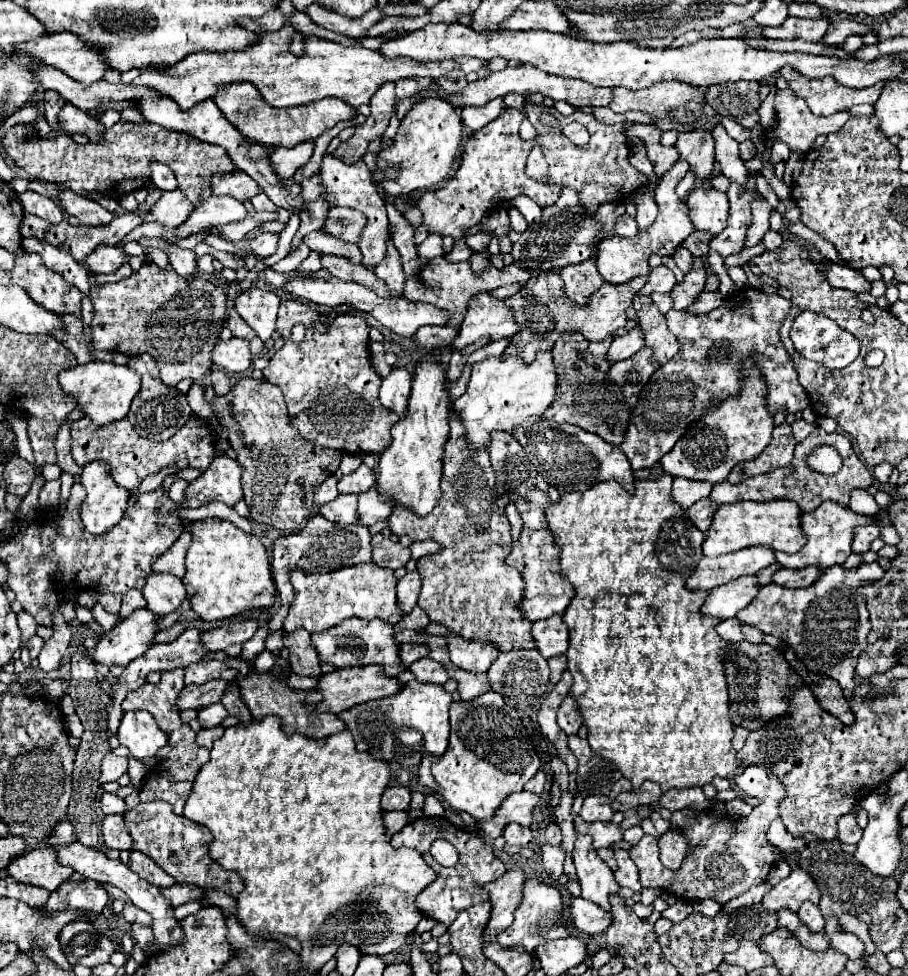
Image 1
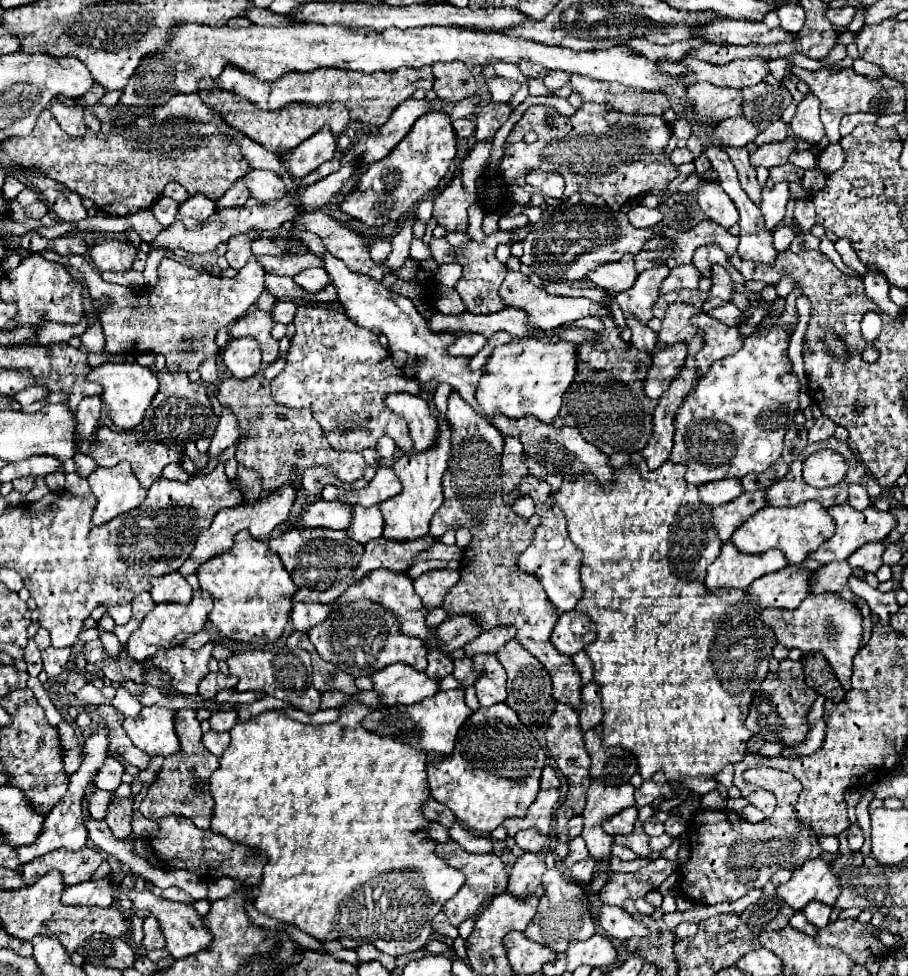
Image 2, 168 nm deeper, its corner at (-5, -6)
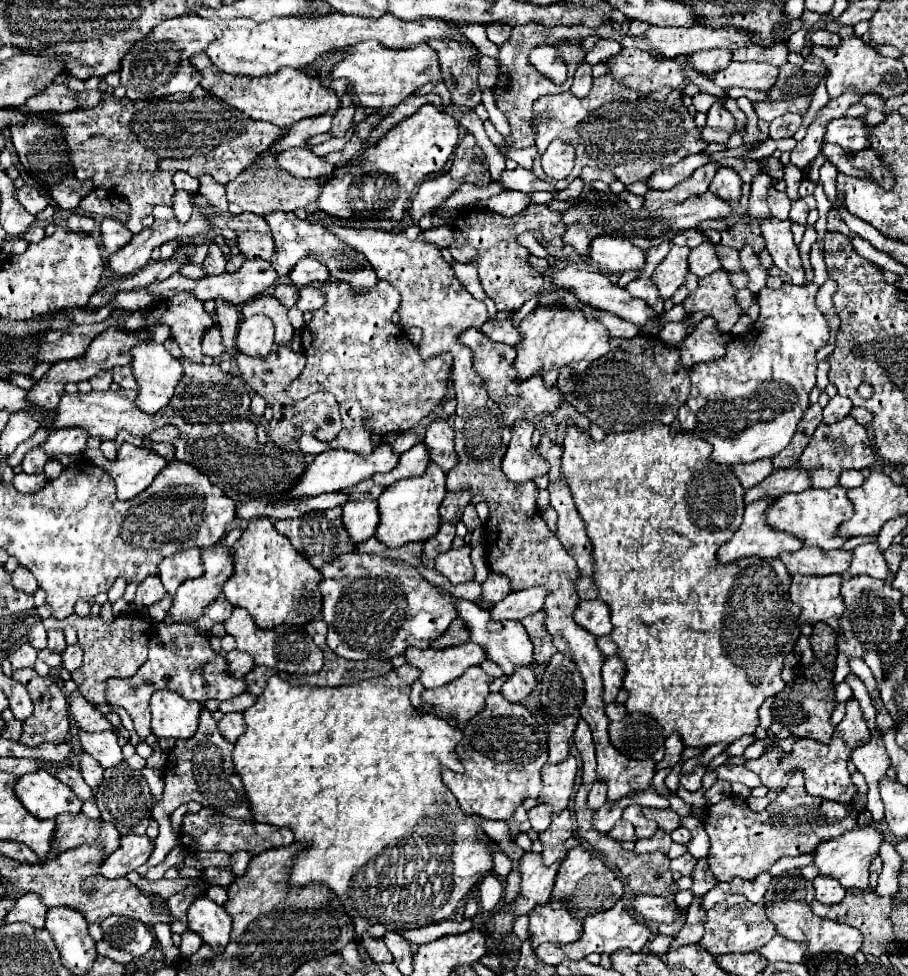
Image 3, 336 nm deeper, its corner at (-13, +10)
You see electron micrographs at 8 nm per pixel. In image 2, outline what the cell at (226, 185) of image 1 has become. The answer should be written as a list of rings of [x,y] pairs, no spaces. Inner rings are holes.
[[[252,170],[242,180],[244,180],[246,188],[250,190],[250,198],[256,198],[260,202],[278,200],[284,196],[284,184],[280,184],[280,180],[276,180],[274,172]]]

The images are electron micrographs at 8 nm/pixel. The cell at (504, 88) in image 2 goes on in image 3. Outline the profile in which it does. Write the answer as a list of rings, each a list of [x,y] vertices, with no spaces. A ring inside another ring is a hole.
[[[456,22],[456,30],[458,30],[468,42],[472,42],[482,54],[496,58],[498,46],[488,40],[486,28],[484,28],[482,24],[460,24],[460,22]]]

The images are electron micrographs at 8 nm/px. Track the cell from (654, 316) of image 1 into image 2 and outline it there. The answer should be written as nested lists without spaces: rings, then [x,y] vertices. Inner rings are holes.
[[[680,290],[680,296],[674,304],[668,306],[666,316],[662,318],[662,328],[658,340],[664,344],[682,342],[688,348],[688,354],[696,354],[702,348],[702,336],[688,324],[692,314],[700,312],[706,292],[700,290]]]

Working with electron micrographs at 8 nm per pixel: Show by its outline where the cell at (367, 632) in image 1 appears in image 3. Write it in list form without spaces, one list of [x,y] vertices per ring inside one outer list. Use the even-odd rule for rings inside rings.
[[[352,550],[350,554],[344,554],[330,564],[324,564],[320,568],[320,574],[324,576],[320,590],[324,596],[322,614],[328,624],[328,646],[346,660],[368,660],[368,658],[394,658],[406,652],[406,648],[428,648],[430,640],[438,638],[446,632],[450,622],[458,616],[456,610],[456,598],[438,588],[436,584],[430,584],[414,566],[402,562],[402,560],[388,560],[378,554],[366,554],[360,550]]]

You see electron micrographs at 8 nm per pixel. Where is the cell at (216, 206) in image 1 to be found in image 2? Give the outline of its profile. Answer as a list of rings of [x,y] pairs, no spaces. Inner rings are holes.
[[[238,180],[218,202],[216,202],[216,212],[224,210],[224,208],[238,208],[248,200],[248,190],[244,188],[242,180]]]

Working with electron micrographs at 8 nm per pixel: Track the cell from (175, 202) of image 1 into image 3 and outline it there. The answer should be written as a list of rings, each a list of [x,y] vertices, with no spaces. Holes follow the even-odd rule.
[[[202,176],[200,178],[200,190],[198,190],[200,196],[208,198],[212,206],[220,208],[220,210],[228,210],[228,200],[226,200],[226,192],[224,192],[224,186],[218,184],[212,176]]]

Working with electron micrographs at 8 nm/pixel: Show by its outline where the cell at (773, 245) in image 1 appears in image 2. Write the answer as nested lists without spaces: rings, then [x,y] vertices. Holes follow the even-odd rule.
[[[778,226],[778,228],[774,230],[774,248],[776,248],[778,252],[788,250],[790,242],[794,240],[794,236],[796,236],[796,234],[794,234],[790,228],[786,228],[786,226]]]

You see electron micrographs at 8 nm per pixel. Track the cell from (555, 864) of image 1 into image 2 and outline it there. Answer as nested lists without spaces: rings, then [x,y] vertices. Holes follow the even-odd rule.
[[[578,836],[578,838],[574,838],[570,844],[568,844],[568,856],[566,858],[562,858],[562,868],[572,868],[576,862],[580,862],[580,860],[584,860],[588,856],[588,848],[586,848],[586,844],[584,844],[584,840]]]

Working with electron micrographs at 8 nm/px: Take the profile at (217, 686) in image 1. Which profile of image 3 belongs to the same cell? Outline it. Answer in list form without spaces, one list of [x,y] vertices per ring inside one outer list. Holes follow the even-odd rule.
[[[256,666],[256,670],[244,678],[246,684],[248,684],[248,692],[252,692],[252,694],[256,694],[256,696],[262,694],[262,690],[264,690],[264,686],[266,686],[266,682],[268,682],[268,678],[270,678],[272,674],[274,674],[272,668]]]

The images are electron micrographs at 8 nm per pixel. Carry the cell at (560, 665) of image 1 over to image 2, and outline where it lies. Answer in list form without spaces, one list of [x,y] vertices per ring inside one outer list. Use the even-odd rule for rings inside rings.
[[[578,652],[578,654],[572,658],[572,662],[574,662],[574,668],[578,670],[578,674],[580,674],[580,678],[582,678],[582,686],[588,684],[588,682],[592,680],[592,662],[588,660],[588,656],[584,656],[584,652]]]

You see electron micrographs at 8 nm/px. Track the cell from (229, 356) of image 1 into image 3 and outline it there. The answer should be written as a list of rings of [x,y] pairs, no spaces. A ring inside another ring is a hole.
[[[250,316],[242,320],[236,336],[238,350],[246,356],[264,358],[270,354],[274,344],[274,324],[268,316]]]

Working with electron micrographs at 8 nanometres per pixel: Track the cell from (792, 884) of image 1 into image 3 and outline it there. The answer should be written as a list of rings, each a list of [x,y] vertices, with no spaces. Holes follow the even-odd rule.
[[[864,826],[854,828],[850,832],[844,832],[838,838],[822,842],[814,852],[814,864],[820,868],[820,874],[824,876],[836,876],[844,888],[858,888],[864,890],[868,884],[868,866],[878,856],[880,844],[886,840],[882,828],[878,826]]]

